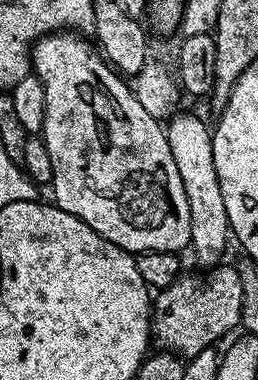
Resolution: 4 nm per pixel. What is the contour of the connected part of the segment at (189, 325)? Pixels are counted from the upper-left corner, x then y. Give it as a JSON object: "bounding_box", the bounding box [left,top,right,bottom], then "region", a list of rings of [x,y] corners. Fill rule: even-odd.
{"bounding_box":[151,264,241,359],"region":[[[233,264],[212,268],[202,281],[199,277],[180,276],[154,298],[151,310],[151,337],[160,350],[170,351],[177,341],[177,331],[185,331],[187,359],[212,348],[218,337],[234,334],[241,325],[241,275]]]}

